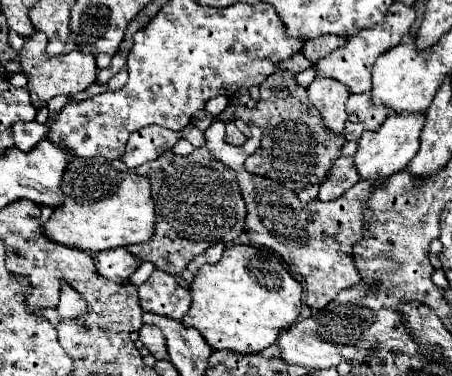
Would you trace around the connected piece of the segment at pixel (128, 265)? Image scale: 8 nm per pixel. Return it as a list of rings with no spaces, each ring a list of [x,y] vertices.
[[[125,247],[107,249],[95,257],[97,271],[117,283],[129,283],[129,277],[139,269],[139,265],[139,259]]]

